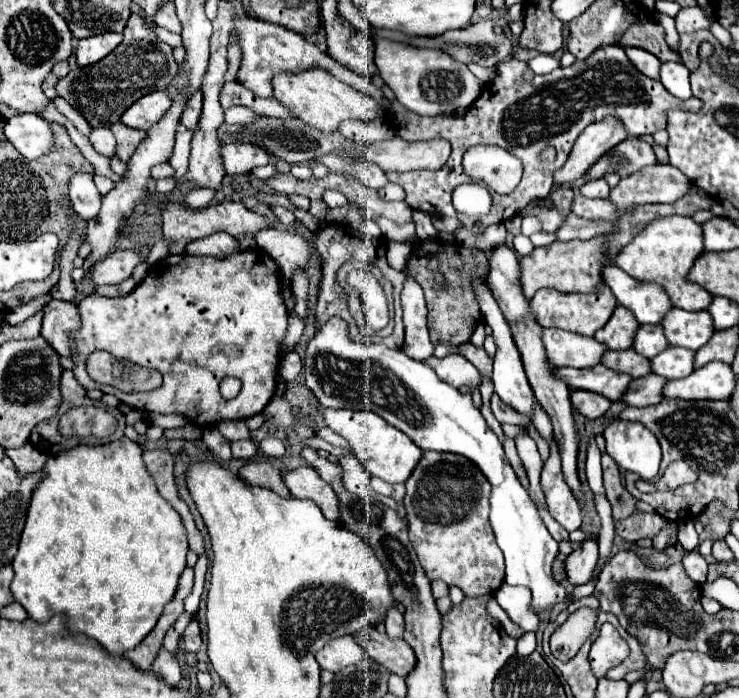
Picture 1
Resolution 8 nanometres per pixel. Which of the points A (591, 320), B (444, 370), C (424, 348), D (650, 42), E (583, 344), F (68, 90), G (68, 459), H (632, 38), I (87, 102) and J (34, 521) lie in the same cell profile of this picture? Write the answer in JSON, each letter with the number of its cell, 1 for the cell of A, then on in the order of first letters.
{"A":1,"B":2,"C":3,"D":4,"E":5,"F":6,"G":7,"H":4,"I":6,"J":7}

